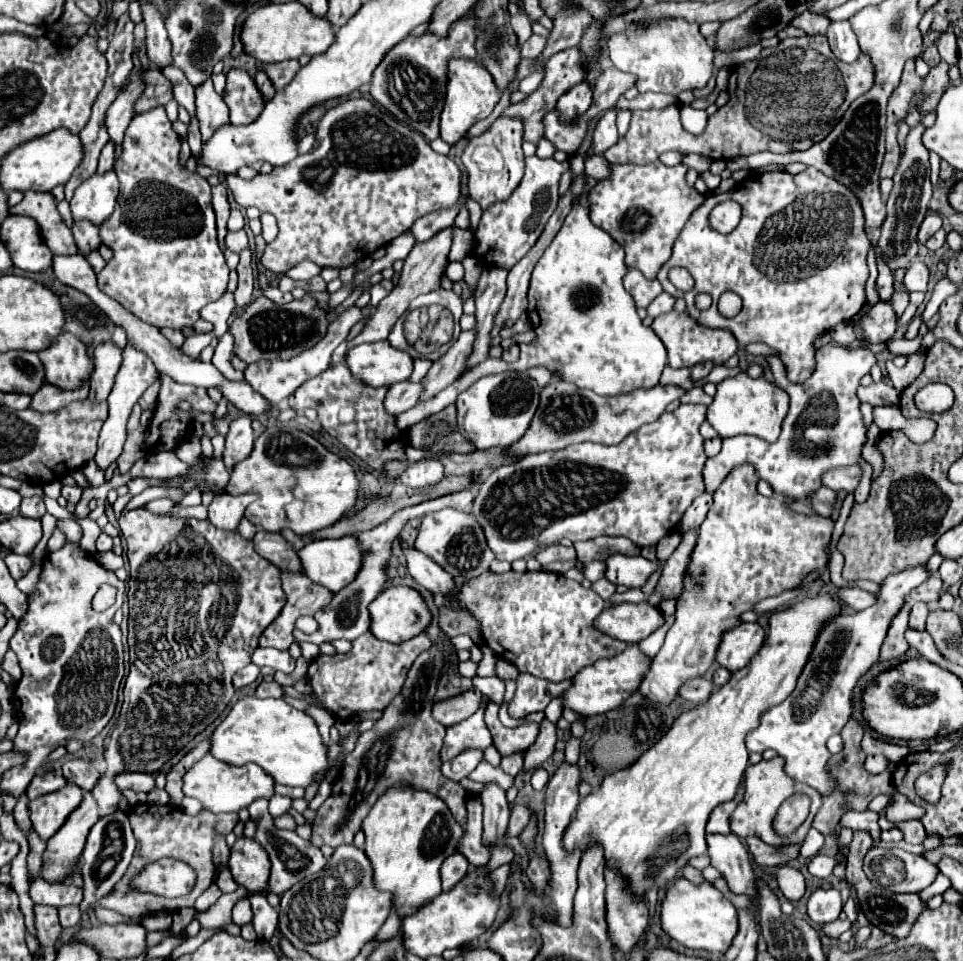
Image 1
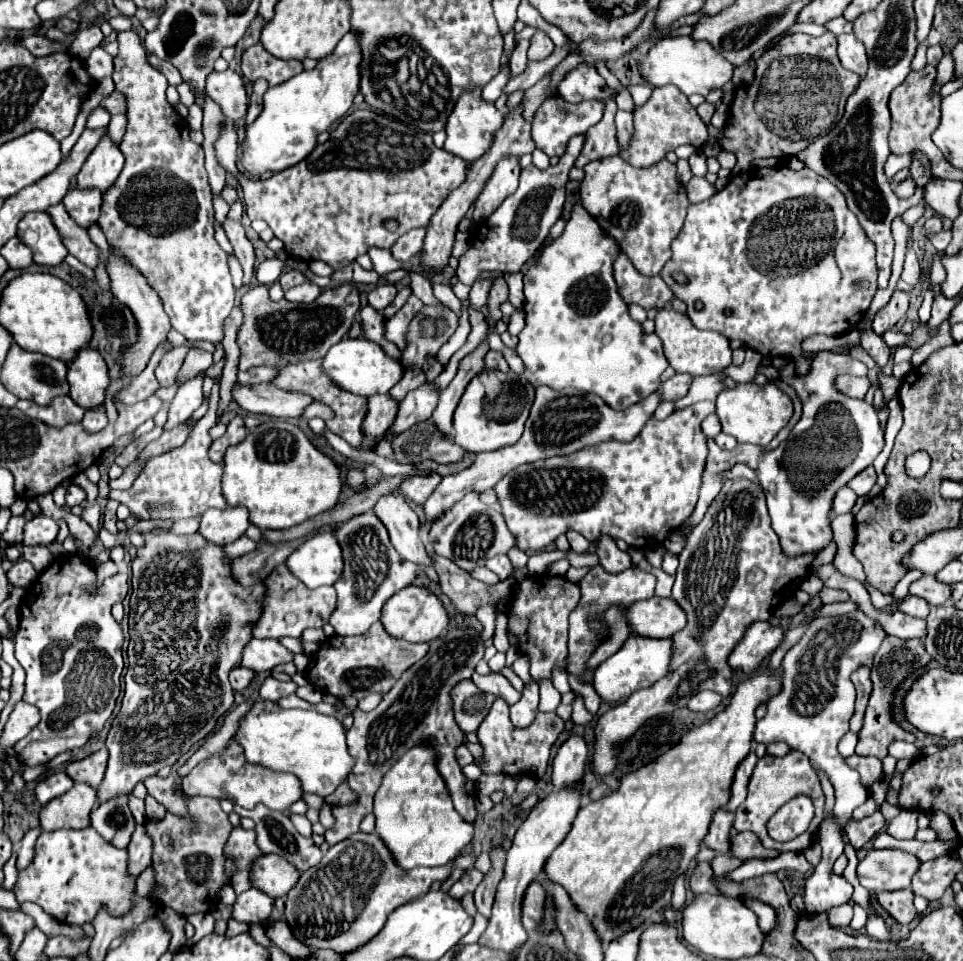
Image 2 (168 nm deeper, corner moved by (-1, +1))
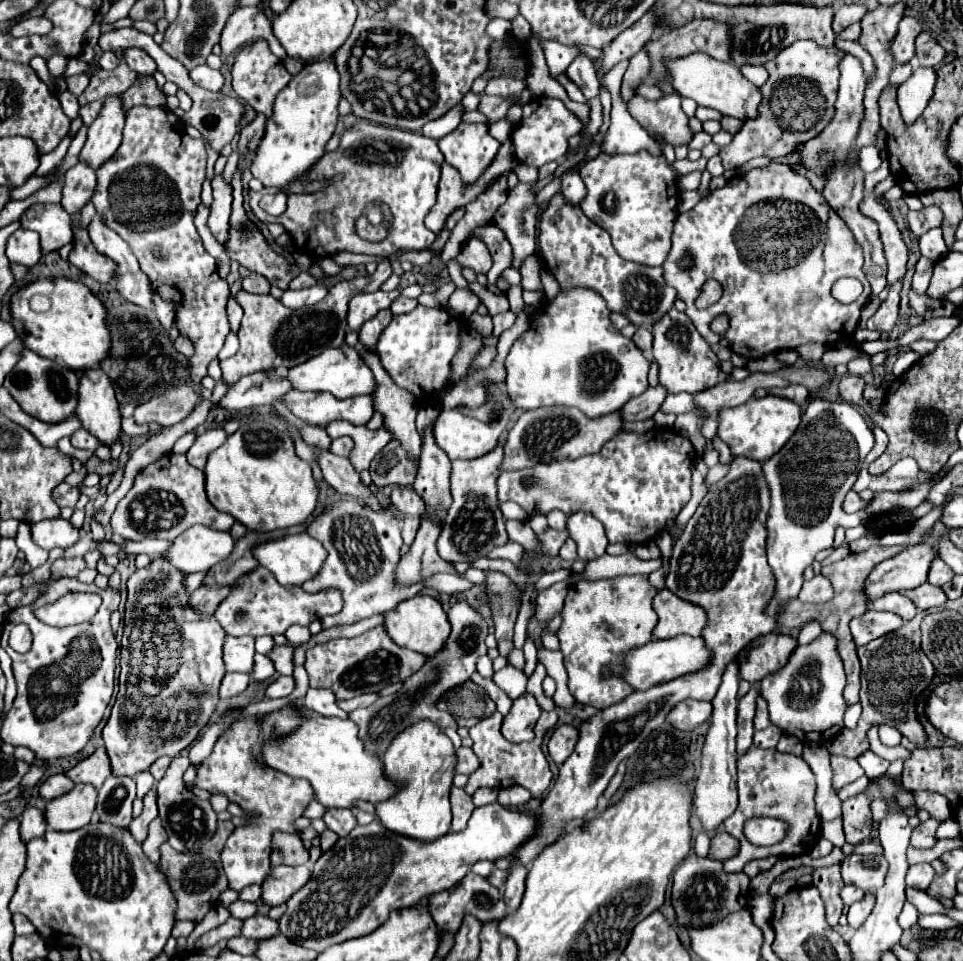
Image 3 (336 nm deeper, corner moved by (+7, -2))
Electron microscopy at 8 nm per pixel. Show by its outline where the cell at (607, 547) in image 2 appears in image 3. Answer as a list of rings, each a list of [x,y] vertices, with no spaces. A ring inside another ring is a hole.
[[[577,511],[569,515],[567,531],[579,547],[579,559],[583,559],[585,563],[605,555],[605,547],[609,545],[609,541],[605,537],[603,525],[591,513]]]

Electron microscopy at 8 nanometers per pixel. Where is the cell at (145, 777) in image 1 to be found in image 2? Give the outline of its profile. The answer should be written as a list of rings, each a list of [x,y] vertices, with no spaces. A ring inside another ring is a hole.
[[[149,776],[147,780],[143,780],[147,792],[149,792],[157,802],[161,802],[167,810],[171,810],[171,812],[185,812],[185,796],[175,796],[175,794],[173,794],[175,782],[177,782],[175,776],[167,776],[167,778]]]

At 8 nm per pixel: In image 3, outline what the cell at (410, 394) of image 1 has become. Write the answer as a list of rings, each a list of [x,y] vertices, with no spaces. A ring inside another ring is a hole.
[[[339,437],[339,439],[333,439],[333,441],[331,441],[329,451],[335,453],[335,455],[341,455],[341,457],[349,457],[351,447],[353,447],[353,439],[349,439],[349,437]]]

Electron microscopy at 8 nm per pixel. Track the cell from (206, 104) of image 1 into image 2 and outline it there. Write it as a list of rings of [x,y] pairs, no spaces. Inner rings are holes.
[[[359,108],[343,116],[331,136],[333,138],[329,138],[325,144],[319,144],[299,164],[273,174],[269,180],[249,180],[237,170],[235,122],[227,120],[227,124],[223,124],[219,140],[215,142],[215,156],[219,156],[219,164],[223,164],[223,168],[227,168],[227,172],[237,178],[243,190],[247,216],[261,218],[269,224],[275,236],[283,242],[283,254],[287,258],[299,258],[305,262],[323,260],[333,270],[337,270],[353,262],[357,256],[365,254],[371,246],[391,248],[399,236],[407,234],[413,228],[427,226],[431,216],[439,210],[439,204],[443,204],[443,200],[453,188],[457,188],[457,184],[463,184],[463,176],[467,174],[467,162],[459,160],[459,156],[451,156],[449,152],[435,148],[431,134],[387,118],[371,108]],[[387,220],[395,220],[399,224],[395,232],[389,232],[385,228]]]

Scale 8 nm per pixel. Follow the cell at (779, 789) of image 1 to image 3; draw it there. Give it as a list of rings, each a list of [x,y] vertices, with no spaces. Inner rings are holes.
[[[751,745],[747,749],[747,755],[737,759],[737,767],[739,767],[739,805],[735,813],[727,817],[725,829],[739,841],[741,851],[733,859],[723,862],[725,871],[731,873],[741,871],[743,865],[751,859],[763,859],[769,855],[789,857],[789,855],[803,855],[805,851],[809,851],[819,837],[821,821],[815,811],[815,775],[809,769],[807,761],[793,753],[779,753],[777,749],[759,749]],[[761,815],[777,817],[787,823],[787,835],[783,841],[771,847],[757,847],[743,837],[743,823],[751,817],[761,817]]]

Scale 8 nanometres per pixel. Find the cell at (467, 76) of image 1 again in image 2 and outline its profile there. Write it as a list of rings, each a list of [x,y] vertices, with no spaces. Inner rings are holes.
[[[471,88],[471,90],[465,90],[463,96],[459,96],[449,120],[447,120],[447,126],[445,126],[445,132],[447,132],[447,140],[445,140],[445,150],[471,162],[471,160],[477,160],[479,156],[483,156],[483,152],[491,146],[493,142],[493,132],[503,124],[503,114],[495,108],[493,102],[487,102],[483,100],[481,96],[481,88]]]

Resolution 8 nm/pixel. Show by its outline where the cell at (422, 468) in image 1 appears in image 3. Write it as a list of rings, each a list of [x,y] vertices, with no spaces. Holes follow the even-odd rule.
[[[393,487],[391,505],[407,517],[421,517],[421,513],[425,511],[425,503],[421,495],[413,491],[413,487]]]

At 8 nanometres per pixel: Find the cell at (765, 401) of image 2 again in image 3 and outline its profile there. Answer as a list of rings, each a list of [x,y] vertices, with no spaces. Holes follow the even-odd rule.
[[[769,395],[765,399],[751,399],[739,407],[725,407],[719,411],[719,437],[729,445],[733,455],[745,455],[757,461],[767,461],[779,453],[801,423],[803,409],[791,399]]]

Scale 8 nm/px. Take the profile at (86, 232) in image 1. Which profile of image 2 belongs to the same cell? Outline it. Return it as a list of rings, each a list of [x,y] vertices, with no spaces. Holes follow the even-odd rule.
[[[73,190],[67,192],[67,196],[63,198],[63,204],[69,212],[69,216],[81,226],[81,228],[89,228],[93,224],[97,224],[99,220],[99,208],[101,208],[101,192],[99,190]]]

